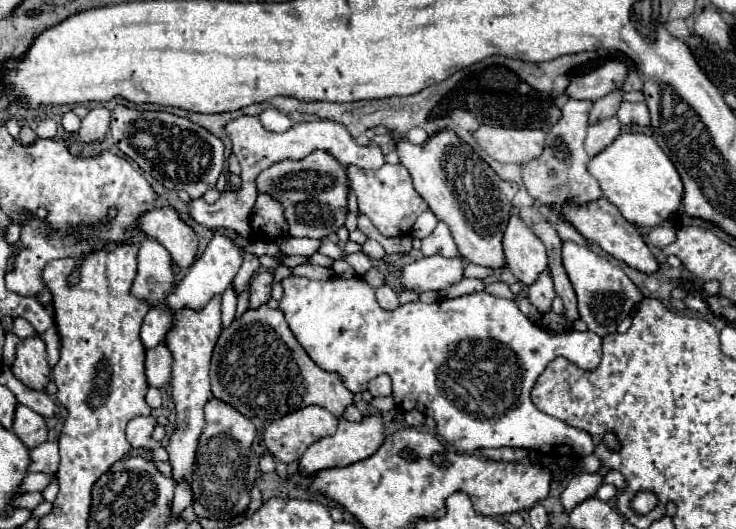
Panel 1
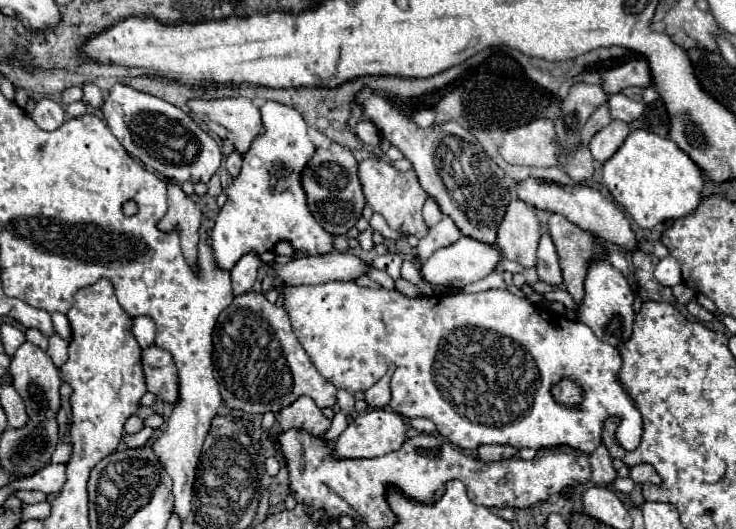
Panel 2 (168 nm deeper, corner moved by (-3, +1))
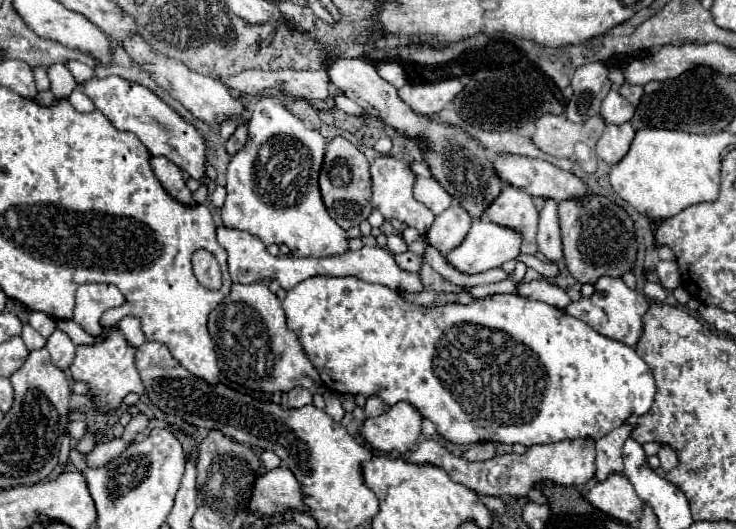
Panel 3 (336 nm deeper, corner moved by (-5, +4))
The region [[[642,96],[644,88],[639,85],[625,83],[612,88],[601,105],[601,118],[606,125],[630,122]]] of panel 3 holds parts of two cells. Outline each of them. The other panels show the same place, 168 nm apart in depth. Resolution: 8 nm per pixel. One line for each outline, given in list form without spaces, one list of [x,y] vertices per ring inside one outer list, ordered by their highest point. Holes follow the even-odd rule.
[[[625,83],[621,87],[618,87],[617,90],[634,107],[639,105],[641,97],[644,96],[644,88],[639,85]]]
[[[612,88],[603,100],[600,109],[601,118],[604,118],[606,125],[624,124],[630,122],[636,107],[632,106],[628,100],[625,100],[619,94],[617,88]]]

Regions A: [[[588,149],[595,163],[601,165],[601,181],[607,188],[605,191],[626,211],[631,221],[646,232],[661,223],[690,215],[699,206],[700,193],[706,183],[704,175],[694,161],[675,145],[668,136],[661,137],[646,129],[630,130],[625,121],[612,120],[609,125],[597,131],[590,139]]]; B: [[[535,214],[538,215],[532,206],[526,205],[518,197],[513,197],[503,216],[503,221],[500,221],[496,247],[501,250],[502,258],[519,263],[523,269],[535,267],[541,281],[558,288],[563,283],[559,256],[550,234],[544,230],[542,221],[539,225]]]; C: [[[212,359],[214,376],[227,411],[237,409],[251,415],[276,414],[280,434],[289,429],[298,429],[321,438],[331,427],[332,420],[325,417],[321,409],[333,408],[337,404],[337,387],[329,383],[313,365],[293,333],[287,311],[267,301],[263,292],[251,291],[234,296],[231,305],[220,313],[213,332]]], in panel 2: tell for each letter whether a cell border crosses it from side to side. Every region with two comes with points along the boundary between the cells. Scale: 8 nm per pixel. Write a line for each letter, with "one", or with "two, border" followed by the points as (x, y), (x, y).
A: two, border (630, 130), (624, 141), (612, 155), (600, 164)
B: two, border (543, 229), (539, 236), (535, 266)
C: two, border (321, 408), (308, 396), (304, 395), (299, 396), (288, 404), (277, 415)

